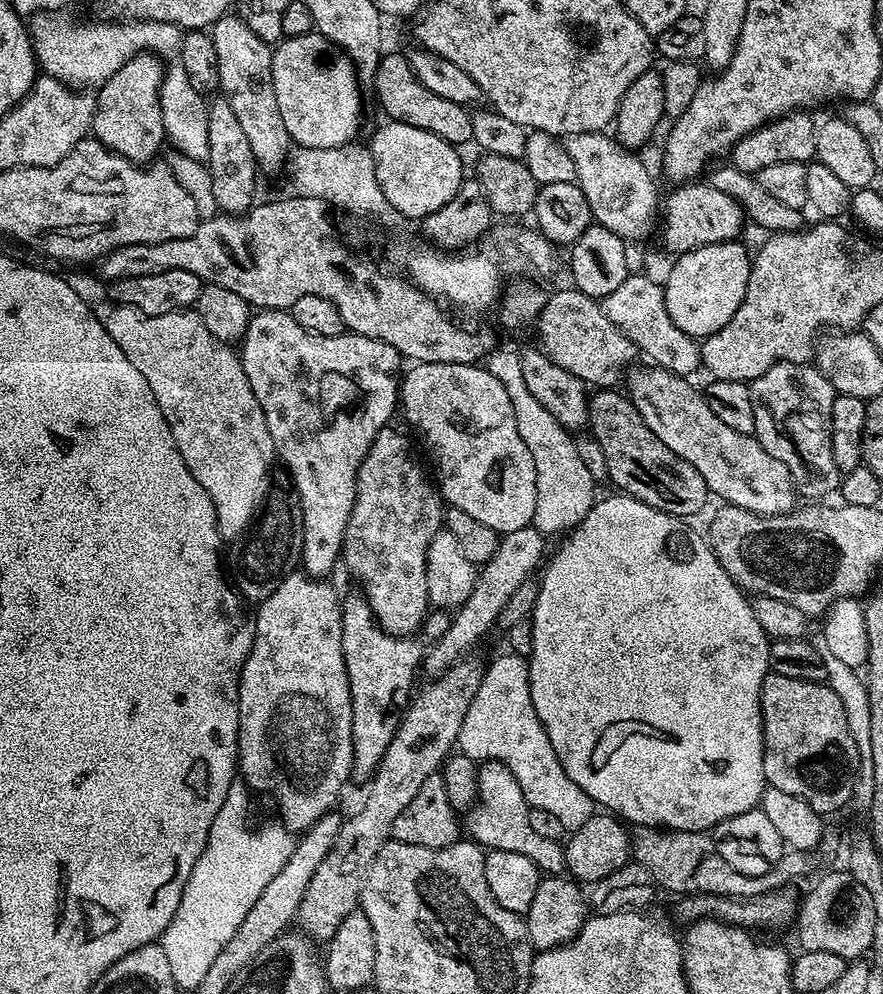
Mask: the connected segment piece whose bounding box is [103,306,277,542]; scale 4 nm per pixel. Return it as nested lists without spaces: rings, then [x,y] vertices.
[[[123,306],[111,310],[113,312],[109,316],[103,317],[104,329],[114,342],[118,342],[122,354],[130,358],[150,385],[154,402],[158,402],[190,474],[198,478],[198,486],[202,486],[202,490],[210,494],[210,502],[214,502],[221,541],[235,540],[250,522],[260,497],[260,487],[268,479],[277,459],[276,447],[270,438],[270,426],[266,426],[266,414],[258,398],[254,398],[254,390],[250,390],[250,378],[246,378],[239,351],[233,345],[214,338],[214,334],[202,326],[202,318],[198,318],[192,310],[157,316],[147,316]]]

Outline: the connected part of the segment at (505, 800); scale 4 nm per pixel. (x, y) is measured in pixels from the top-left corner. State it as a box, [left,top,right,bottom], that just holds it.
[466,775,566,874]

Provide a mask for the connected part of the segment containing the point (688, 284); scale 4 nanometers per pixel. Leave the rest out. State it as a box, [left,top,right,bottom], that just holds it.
[664,241,751,340]

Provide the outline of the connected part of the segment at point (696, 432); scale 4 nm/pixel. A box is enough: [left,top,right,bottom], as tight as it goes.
[626,374,798,517]

